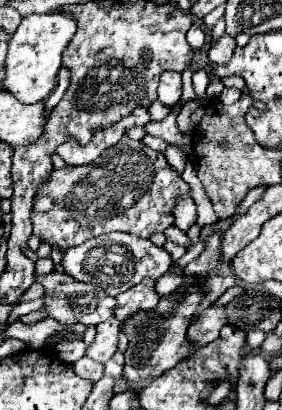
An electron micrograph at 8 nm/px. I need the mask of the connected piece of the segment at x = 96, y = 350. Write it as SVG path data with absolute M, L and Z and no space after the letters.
M115 317L103 321L101 325L97 325L97 337L95 341L85 349L85 357L91 357L99 363L109 361L109 357L113 357L115 347L117 347L117 335L119 335L119 321Z

